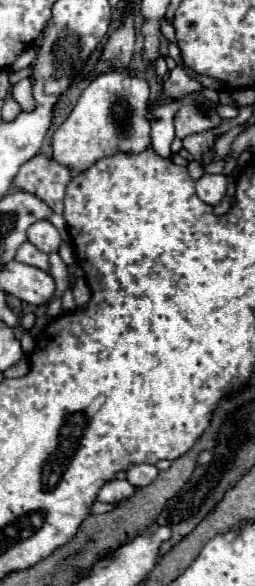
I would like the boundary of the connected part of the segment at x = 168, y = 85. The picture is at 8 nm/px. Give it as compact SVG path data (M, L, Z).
M177 63L177 67L169 73L169 77L163 83L163 97L165 99L181 99L189 93L199 91L201 85L197 81L193 81Z

